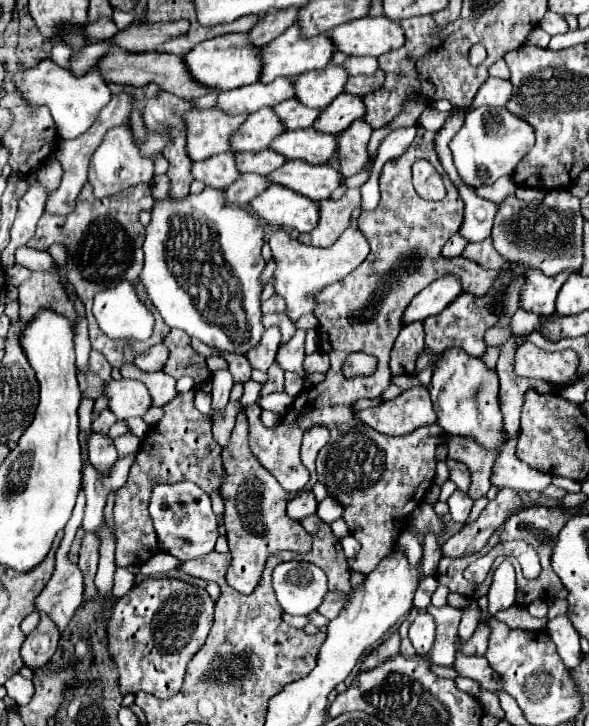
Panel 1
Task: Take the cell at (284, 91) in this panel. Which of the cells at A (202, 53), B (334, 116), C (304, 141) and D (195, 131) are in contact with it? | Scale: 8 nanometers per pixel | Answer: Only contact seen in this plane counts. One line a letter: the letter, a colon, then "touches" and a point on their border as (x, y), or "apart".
A: touches (240, 85)
B: apart
C: apart
D: touches (230, 113)

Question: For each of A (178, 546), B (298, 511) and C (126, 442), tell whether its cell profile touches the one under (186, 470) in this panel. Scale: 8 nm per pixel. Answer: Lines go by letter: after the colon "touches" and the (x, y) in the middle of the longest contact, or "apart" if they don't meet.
A: touches (151, 496)
B: apart
C: touches (138, 447)

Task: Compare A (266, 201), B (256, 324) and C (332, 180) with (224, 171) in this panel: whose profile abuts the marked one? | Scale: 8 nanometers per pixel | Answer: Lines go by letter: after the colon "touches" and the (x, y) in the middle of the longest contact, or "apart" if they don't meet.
A: apart
B: touches (214, 187)
C: apart

